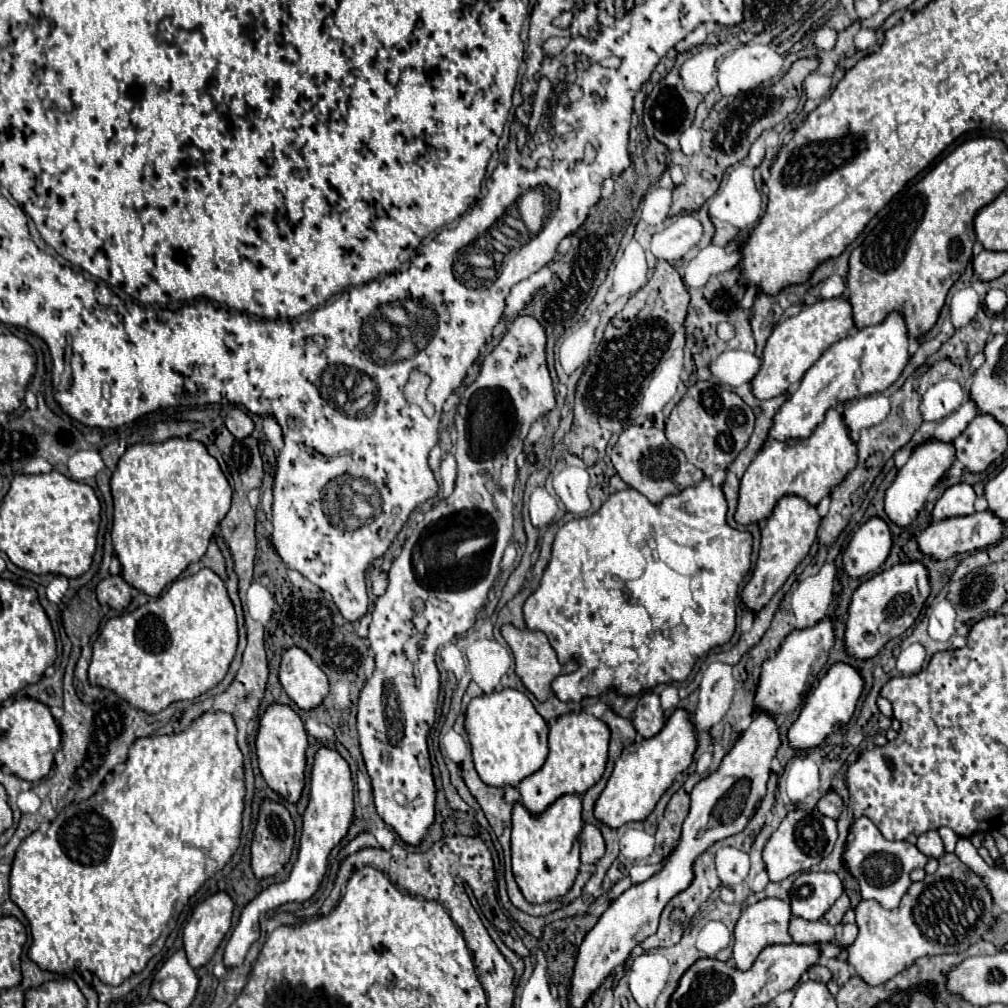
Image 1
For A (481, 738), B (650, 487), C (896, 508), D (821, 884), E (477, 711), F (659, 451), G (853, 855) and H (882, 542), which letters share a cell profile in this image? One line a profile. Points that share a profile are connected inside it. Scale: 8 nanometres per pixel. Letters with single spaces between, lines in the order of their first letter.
A E
B F
C
D
G
H

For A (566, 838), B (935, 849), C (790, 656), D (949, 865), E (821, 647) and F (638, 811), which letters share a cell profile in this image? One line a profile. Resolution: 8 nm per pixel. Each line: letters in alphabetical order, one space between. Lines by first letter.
A
B
C E
D
F

